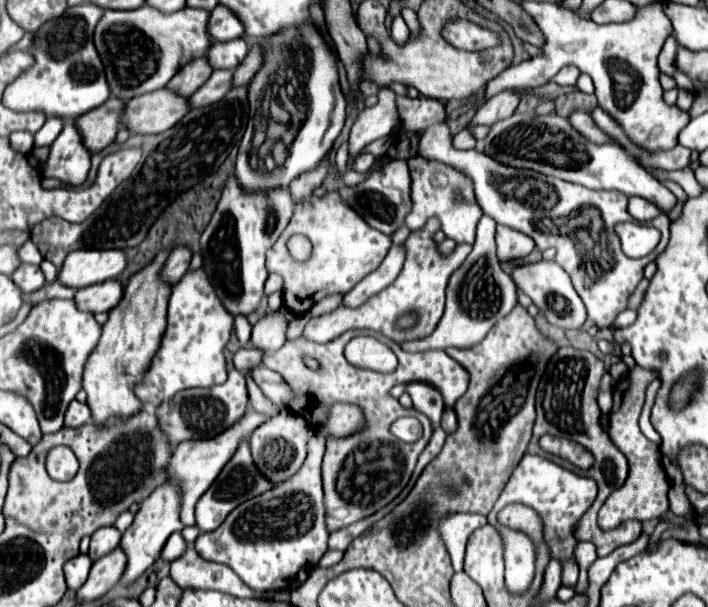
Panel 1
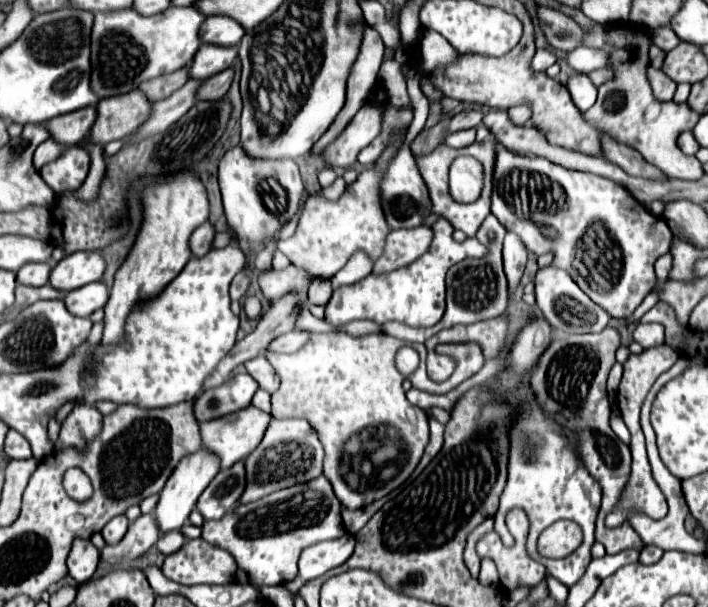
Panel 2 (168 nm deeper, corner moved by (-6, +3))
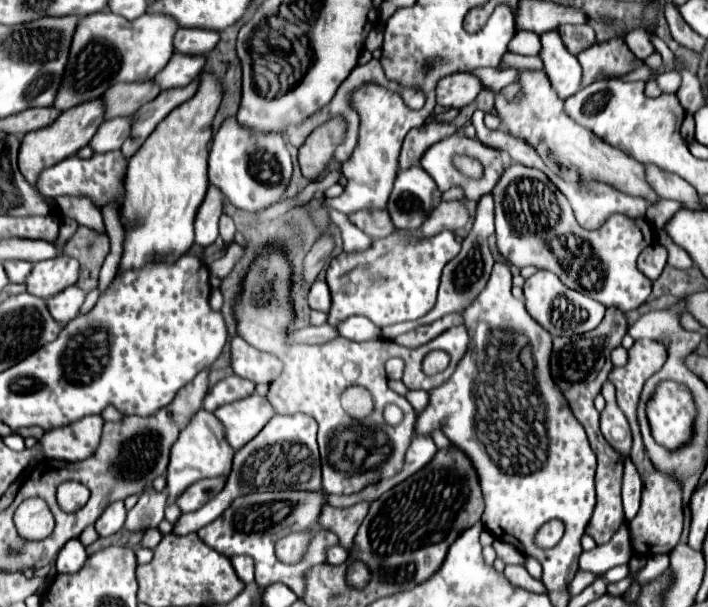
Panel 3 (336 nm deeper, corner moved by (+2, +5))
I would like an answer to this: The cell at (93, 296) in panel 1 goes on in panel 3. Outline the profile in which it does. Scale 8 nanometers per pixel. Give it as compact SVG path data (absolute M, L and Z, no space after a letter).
M74 284L74 286L68 286L66 290L58 292L54 298L48 298L46 304L48 304L48 310L54 316L54 320L68 324L70 320L74 320L78 316L84 296L86 294L82 292L82 288L76 288L76 284Z

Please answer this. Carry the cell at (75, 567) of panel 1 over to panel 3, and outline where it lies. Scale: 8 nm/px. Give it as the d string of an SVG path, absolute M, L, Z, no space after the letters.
M70 540L58 554L56 560L56 572L58 574L76 574L80 572L82 564L86 562L86 548L80 540Z

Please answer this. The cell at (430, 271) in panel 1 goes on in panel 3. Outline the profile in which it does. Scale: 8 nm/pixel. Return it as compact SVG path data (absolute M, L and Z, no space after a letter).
M442 230L438 236L420 242L408 242L400 234L374 240L366 252L340 254L330 262L326 282L332 294L332 306L328 312L328 324L338 326L350 316L366 316L378 328L418 320L428 314L436 304L440 272L460 252L460 244L450 230Z

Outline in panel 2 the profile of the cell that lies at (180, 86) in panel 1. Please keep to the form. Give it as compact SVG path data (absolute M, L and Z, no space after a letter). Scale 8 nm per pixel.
M182 68L182 70L178 70L178 72L152 78L150 82L140 84L138 90L146 92L146 98L150 98L152 102L156 102L156 100L168 98L174 90L182 88L186 82L188 82L188 68Z

